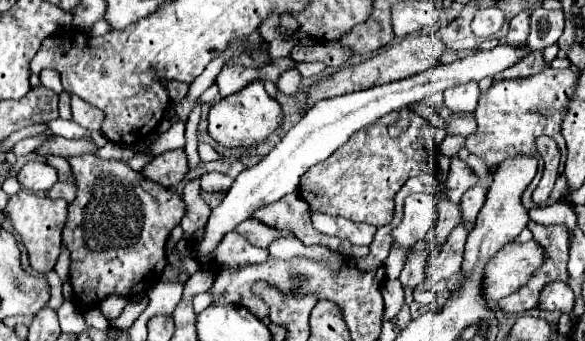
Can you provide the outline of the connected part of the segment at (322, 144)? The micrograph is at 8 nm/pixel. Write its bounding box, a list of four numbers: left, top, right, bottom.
[192,44,528,262]

